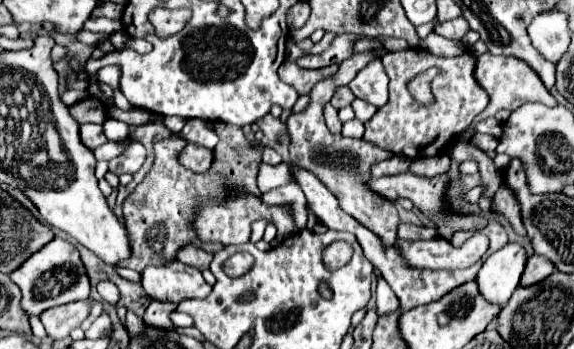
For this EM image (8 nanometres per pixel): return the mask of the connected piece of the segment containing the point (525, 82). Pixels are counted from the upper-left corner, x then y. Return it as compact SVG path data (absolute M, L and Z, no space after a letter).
M485 53L477 59L477 67L475 67L475 77L477 81L481 83L481 87L485 87L485 91L489 93L491 97L491 103L487 105L487 109L477 115L477 119L463 131L461 139L471 139L473 133L475 133L475 125L487 117L493 117L497 111L501 109L509 109L509 111L515 111L517 107L521 107L523 103L531 103L531 101L537 101L537 103L545 103L549 107L557 105L557 99L545 89L545 85L541 83L539 75L521 59L517 57L497 57L497 55L491 55L491 53Z

